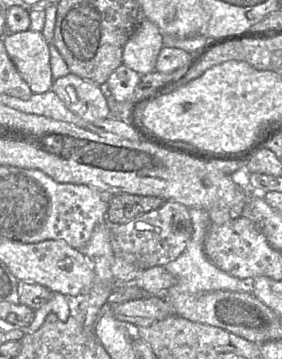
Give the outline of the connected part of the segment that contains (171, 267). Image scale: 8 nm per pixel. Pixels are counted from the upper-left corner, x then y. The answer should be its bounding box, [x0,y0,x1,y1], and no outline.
[164,209,252,294]

